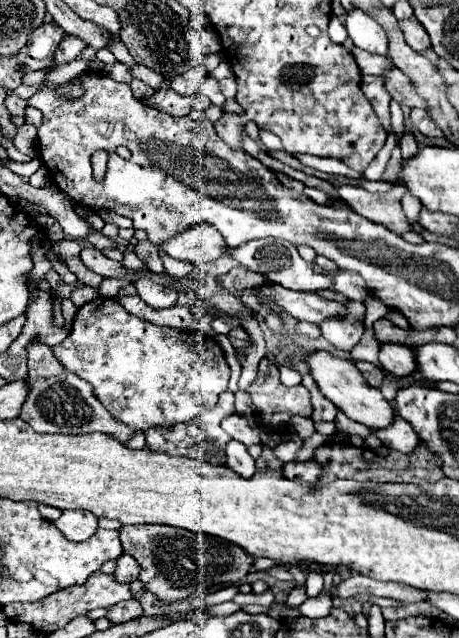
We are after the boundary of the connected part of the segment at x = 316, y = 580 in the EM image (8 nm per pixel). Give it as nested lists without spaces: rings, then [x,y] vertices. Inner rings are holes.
[[[309,572],[307,574],[307,582],[305,582],[305,588],[307,588],[307,596],[317,596],[321,590],[323,590],[323,574],[319,572]]]

